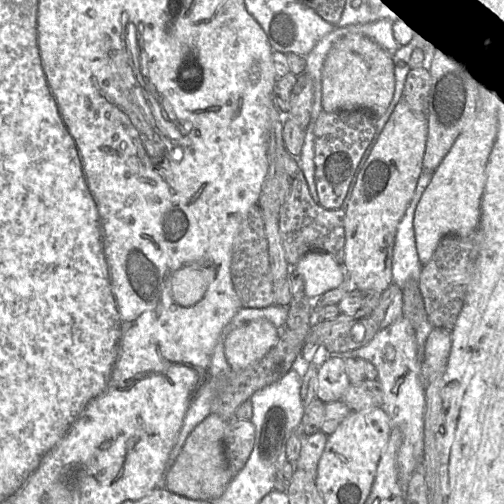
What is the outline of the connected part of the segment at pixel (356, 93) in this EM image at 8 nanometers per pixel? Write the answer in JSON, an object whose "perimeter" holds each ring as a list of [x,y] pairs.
{"perimeter":[[[347,34],[326,56],[321,77],[322,108],[326,112],[362,109],[379,119],[395,90],[393,55],[361,34]]]}

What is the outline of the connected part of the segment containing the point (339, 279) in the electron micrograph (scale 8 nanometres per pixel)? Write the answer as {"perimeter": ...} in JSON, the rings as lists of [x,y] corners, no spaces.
{"perimeter":[[[326,252],[305,254],[292,268],[303,277],[305,296],[312,301],[348,282],[341,261]]]}

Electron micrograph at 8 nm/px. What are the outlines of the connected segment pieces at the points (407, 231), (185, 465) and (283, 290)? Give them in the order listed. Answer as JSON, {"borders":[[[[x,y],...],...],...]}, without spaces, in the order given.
{"borders":[[[[423,170],[414,195],[397,226],[393,247],[392,282],[402,289],[409,281],[418,281],[423,267],[416,247],[414,215],[421,197],[431,181],[432,174],[433,171]]],[[[209,414],[191,431],[164,476],[166,490],[188,499],[206,501],[214,501],[224,493],[232,479],[223,446],[227,421],[218,414]]],[[[259,204],[250,209],[236,235],[232,252],[231,278],[241,308],[265,308],[271,305],[287,307],[292,301],[288,279],[273,283],[265,224]]]]}

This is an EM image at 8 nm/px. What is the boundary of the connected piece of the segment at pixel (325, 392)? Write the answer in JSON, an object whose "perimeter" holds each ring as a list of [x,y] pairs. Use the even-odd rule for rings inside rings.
{"perimeter":[[[340,356],[328,357],[319,367],[316,393],[324,403],[341,400],[350,385],[344,359]]]}

